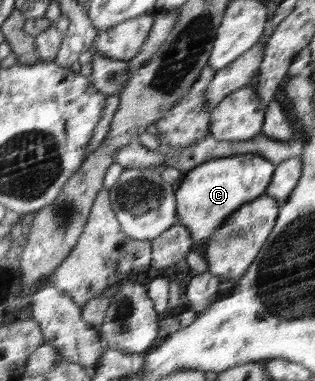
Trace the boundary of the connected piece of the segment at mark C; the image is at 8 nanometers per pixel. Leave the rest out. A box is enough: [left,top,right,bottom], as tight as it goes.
[178,153,276,246]

